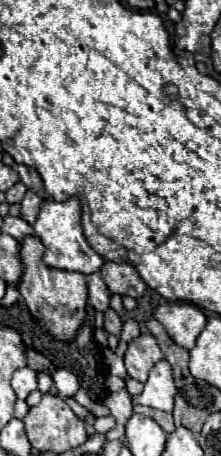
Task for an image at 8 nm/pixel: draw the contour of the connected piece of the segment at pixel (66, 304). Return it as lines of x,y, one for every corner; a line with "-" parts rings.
27,235
21,241
21,263
23,263
23,275
19,279
19,293
25,299
31,315
39,321
43,329
47,329
55,339
69,341
75,337
77,327
85,319
85,305
87,305
87,277
75,271
61,271
47,267
41,257
43,257
43,243

